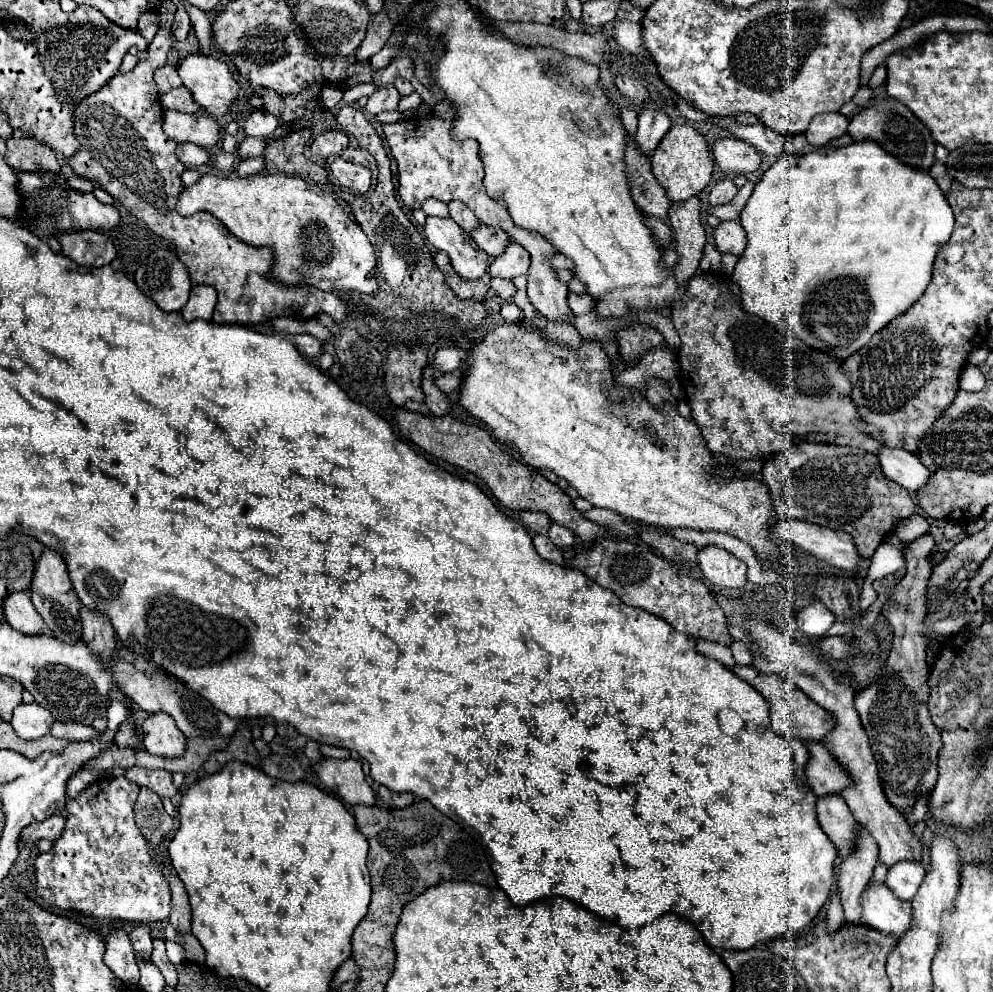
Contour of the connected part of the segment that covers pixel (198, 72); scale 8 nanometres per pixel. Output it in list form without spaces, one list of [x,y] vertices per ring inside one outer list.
[[[200,52],[178,62],[178,76],[194,100],[214,116],[226,114],[240,90],[226,62]]]

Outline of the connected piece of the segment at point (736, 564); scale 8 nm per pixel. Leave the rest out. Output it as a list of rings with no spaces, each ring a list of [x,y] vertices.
[[[706,546],[698,552],[702,574],[718,588],[744,588],[748,584],[748,566],[718,546]]]

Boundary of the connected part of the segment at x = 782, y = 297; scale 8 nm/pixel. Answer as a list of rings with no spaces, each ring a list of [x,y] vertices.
[[[860,140],[842,148],[822,146],[808,154],[784,154],[780,156],[762,176],[762,180],[754,186],[752,196],[748,198],[746,208],[740,214],[740,224],[746,230],[748,246],[744,254],[740,256],[736,268],[734,268],[734,282],[742,290],[742,306],[746,312],[756,314],[770,322],[772,326],[778,326],[780,330],[790,330],[796,338],[804,340],[808,346],[828,352],[830,356],[836,356],[840,360],[846,360],[856,348],[862,348],[870,342],[870,338],[882,330],[890,320],[894,320],[898,314],[902,314],[910,304],[914,304],[924,288],[928,286],[932,278],[932,264],[936,258],[936,252],[942,244],[948,242],[952,230],[954,230],[954,214],[952,208],[946,202],[944,192],[932,180],[928,172],[916,172],[916,168],[908,168],[908,164],[900,164],[890,152],[884,152],[880,144],[874,140]]]

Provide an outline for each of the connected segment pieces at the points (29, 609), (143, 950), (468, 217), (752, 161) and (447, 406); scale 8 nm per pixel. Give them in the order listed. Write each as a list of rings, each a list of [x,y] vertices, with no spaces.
[[[12,592],[4,598],[4,618],[22,634],[50,634],[50,628],[30,602],[28,592]]]
[[[138,924],[130,932],[130,940],[132,940],[136,956],[150,958],[150,954],[152,954],[152,930],[150,930],[148,924]]]
[[[450,202],[448,208],[450,208],[450,218],[452,218],[464,232],[472,232],[472,230],[478,226],[480,220],[476,218],[476,214],[474,214],[468,206],[464,206],[464,204],[460,204],[460,202]]]
[[[734,136],[716,140],[712,144],[712,156],[716,164],[730,176],[754,172],[762,164],[762,154],[752,144]]]
[[[426,366],[422,374],[422,392],[424,392],[424,402],[430,408],[434,416],[444,416],[452,410],[450,398],[434,384],[434,366]]]

